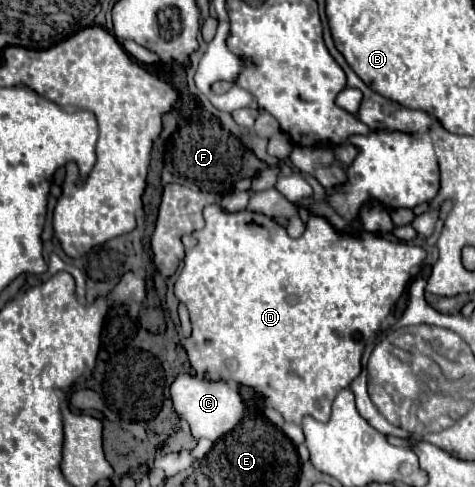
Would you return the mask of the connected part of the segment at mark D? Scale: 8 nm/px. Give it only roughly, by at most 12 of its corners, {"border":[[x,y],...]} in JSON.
{"border":[[204,208],[204,378],[326,422],[425,251]]}

